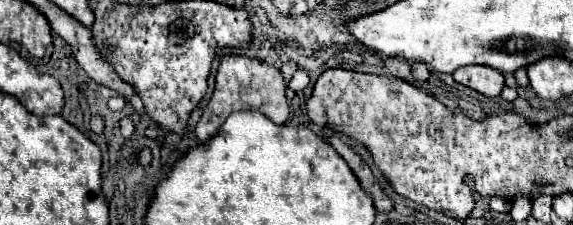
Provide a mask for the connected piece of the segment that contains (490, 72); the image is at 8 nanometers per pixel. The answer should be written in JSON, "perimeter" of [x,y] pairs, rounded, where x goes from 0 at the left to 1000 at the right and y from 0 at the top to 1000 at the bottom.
{"perimeter":[[[817,293],[817,302],[799,302],[792,329],[792,356],[806,382],[817,382],[852,436],[873,427],[880,391],[880,338],[852,293]]]}

